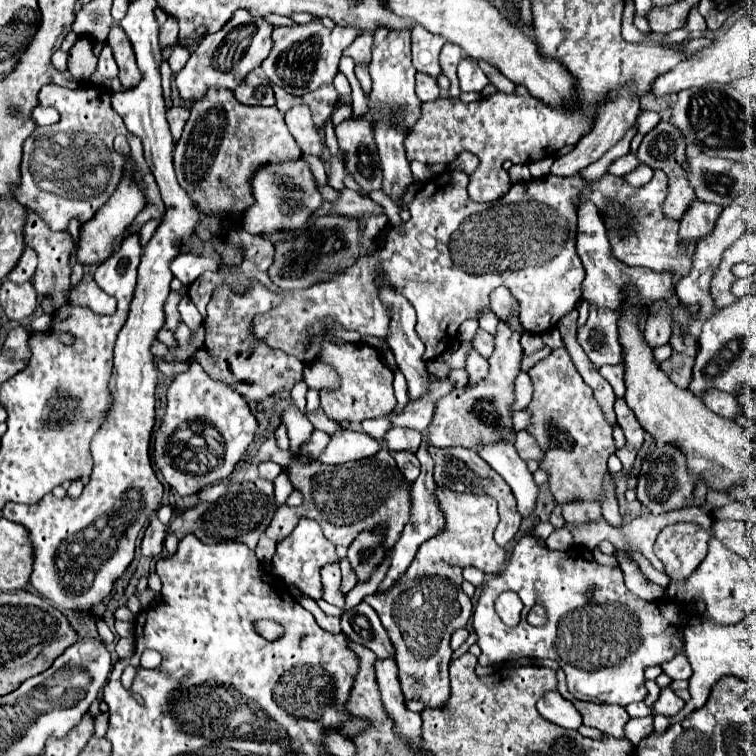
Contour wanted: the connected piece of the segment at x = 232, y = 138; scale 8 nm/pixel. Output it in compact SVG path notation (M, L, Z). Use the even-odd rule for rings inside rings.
M211 88L203 100L193 102L191 116L183 128L183 136L175 146L173 162L179 184L189 192L197 206L209 206L209 228L213 234L221 234L221 240L215 244L221 252L221 260L227 264L239 264L239 250L225 246L225 236L233 222L231 210L243 212L253 204L251 194L251 176L265 162L283 162L297 160L301 150L293 136L289 134L281 110L277 106L243 106L235 100L231 90Z

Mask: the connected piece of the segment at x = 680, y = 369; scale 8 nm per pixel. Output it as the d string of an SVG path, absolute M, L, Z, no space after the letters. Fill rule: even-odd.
M673 352L671 358L667 358L660 366L664 373L675 382L676 386L679 386L679 388L689 386L691 368L693 368L693 358L691 356Z

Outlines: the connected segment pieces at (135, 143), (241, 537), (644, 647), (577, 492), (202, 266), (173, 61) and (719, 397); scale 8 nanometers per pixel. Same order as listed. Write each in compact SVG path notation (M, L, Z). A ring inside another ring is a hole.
M79 82L79 86L75 90L71 88L63 88L63 86L55 86L55 84L47 84L41 88L39 92L39 104L41 106L53 106L59 114L61 114L61 120L57 124L51 124L51 126L39 126L25 142L23 142L23 160L21 160L21 178L17 184L11 184L11 190L15 194L15 198L29 210L37 212L51 230L65 230L67 228L67 222L71 218L79 218L81 222L89 220L97 208L101 204L105 204L109 200L109 196L113 194L115 186L119 184L121 180L121 174L123 174L123 166L125 166L125 160L119 152L115 152L113 148L113 138L117 134L125 134L127 140L129 140L129 146L131 146L131 162L135 164L135 170L137 170L137 180L141 180L141 186L145 190L145 196L147 196L147 206L145 210L135 218L135 222L129 226L129 232L137 232L147 220L151 218L161 218L163 216L163 200L159 196L159 190L157 190L157 184L155 184L155 178L151 174L151 170L147 168L145 160L143 160L143 146L141 146L141 140L135 136L135 134L129 134L129 130L125 128L123 124L123 118L113 110L111 106L111 90L107 92L107 88L101 88L101 86L95 86L91 82Z
M253 480L243 482L237 490L229 490L217 502L199 502L197 506L185 510L169 524L169 532L177 538L187 534L195 534L203 544L217 544L217 542L241 542L249 548L255 548L261 534L267 530L273 514L277 510L273 484L267 480Z
M523 536L519 544L513 548L513 554L505 568L499 572L499 576L485 582L479 604L473 612L473 628L477 634L477 644L481 649L479 664L481 666L497 666L503 662L511 662L523 656L535 656L535 658L549 658L561 664L563 672L567 674L569 691L579 700L599 702L599 704L619 704L627 706L631 702L641 702L647 694L643 670L651 664L663 664L675 654L683 652L683 640L677 636L677 632L683 626L683 610L675 602L647 602L631 594L625 586L621 568L601 566L595 562L589 548L571 548L565 552L549 550L543 546L535 536ZM513 590L517 592L523 602L523 614L521 622L513 628L505 626L499 616L495 616L493 602L495 598L505 592ZM533 602L541 602L547 610L547 624L543 628L535 628L527 622L527 612L533 608Z
M571 358L539 360L533 368L529 368L529 376L533 380L535 394L527 406L533 414L527 430L545 450L541 468L549 472L553 498L559 504L575 502L577 498L595 498L595 502L601 502L607 458L615 452L615 440L613 428L603 416L593 390L583 382Z
M179 254L173 264L171 270L173 274L185 284L189 286L197 276L201 276L203 272L216 272L219 268L218 262L211 260L211 258L203 258L203 256L191 256L191 254Z
M175 48L175 50L173 50L171 58L167 60L169 66L171 66L171 70L173 70L173 74L179 72L179 70L187 64L187 58L189 58L189 52L187 52L185 48Z
M707 390L707 394L703 394L701 400L705 402L705 406L709 410L719 414L721 418L739 422L741 406L739 406L739 400L733 394L727 394L727 392L721 392L721 390Z

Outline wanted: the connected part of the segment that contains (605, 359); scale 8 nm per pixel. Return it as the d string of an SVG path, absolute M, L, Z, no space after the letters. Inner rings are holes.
M589 304L589 318L577 330L577 342L595 366L621 364L621 344L617 336L617 314L613 310L595 310Z

